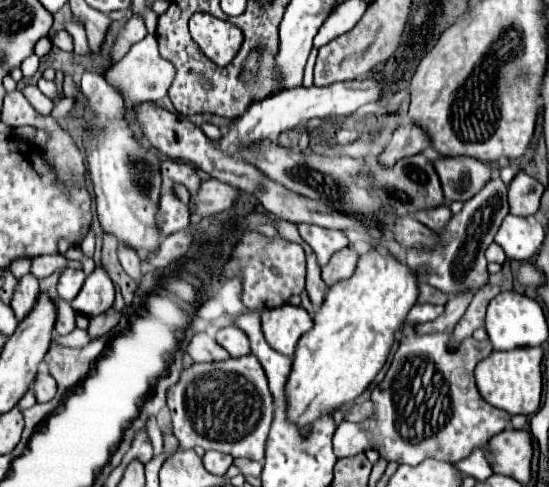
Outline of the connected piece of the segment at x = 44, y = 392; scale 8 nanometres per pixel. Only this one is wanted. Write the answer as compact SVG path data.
M40 371L36 375L36 381L34 381L32 389L34 389L34 395L36 395L38 403L48 403L56 395L56 381L54 381L54 377L50 373Z

